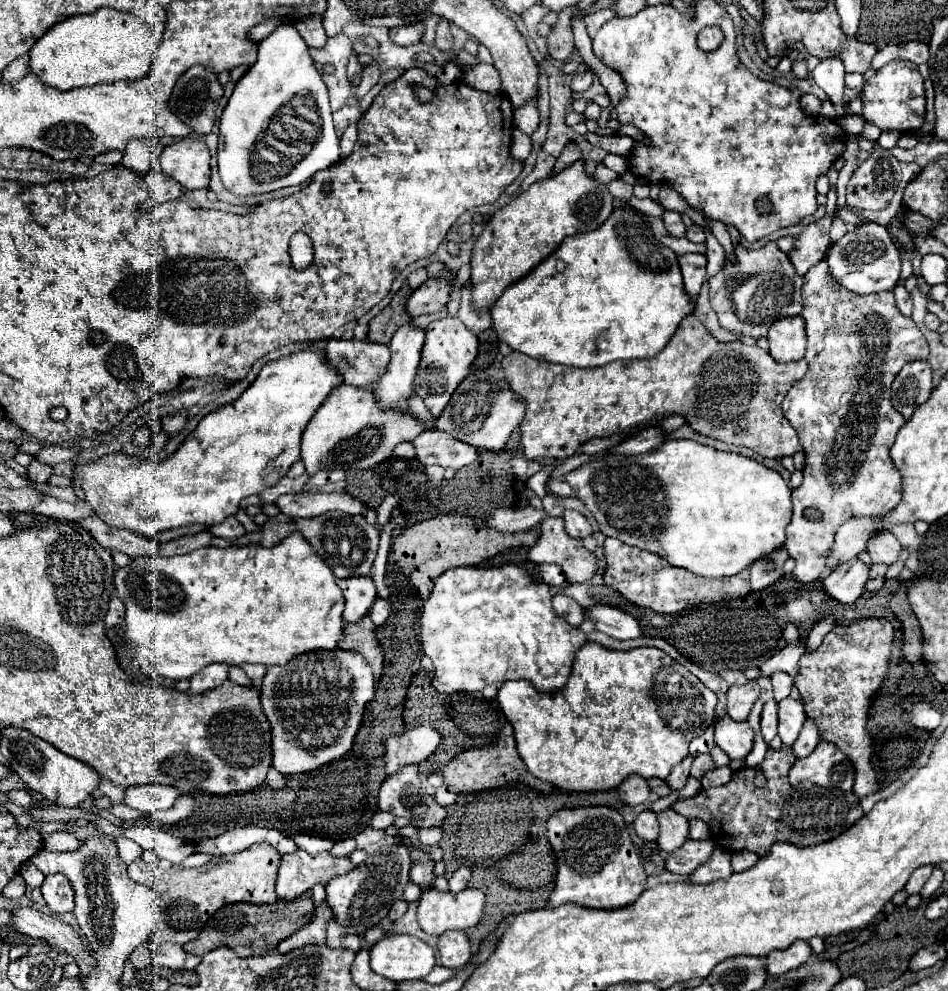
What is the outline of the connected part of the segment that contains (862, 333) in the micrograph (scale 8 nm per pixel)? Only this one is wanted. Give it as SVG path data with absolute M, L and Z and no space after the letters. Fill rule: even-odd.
M824 255L818 265L810 267L802 285L802 317L808 335L808 373L792 385L782 403L784 415L798 431L806 455L804 481L798 489L792 489L794 515L786 529L786 549L790 557L796 559L794 577L800 583L820 579L840 525L854 517L882 517L902 499L902 477L890 461L890 447L906 419L892 407L890 385L904 363L928 357L928 343L922 331L910 317L904 317L898 311L893 291L858 295L842 289L842 285L830 277L826 257L828 255ZM808 509L818 511L822 519L810 519L810 515L806 515Z

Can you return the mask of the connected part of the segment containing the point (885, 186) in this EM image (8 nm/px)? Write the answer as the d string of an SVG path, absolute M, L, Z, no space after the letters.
M874 149L850 177L846 191L848 205L870 211L886 209L900 185L900 179L900 161L884 149Z

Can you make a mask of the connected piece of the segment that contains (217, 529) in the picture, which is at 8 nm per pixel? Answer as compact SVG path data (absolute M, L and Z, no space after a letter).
M234 515L226 517L226 519L224 519L222 523L218 523L218 525L212 525L210 531L212 531L216 537L228 537L228 539L232 539L232 537L242 537L242 535L246 533L244 527L242 527L242 523L240 523Z

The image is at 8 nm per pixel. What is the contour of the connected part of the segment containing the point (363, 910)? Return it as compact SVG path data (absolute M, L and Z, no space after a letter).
M386 845L370 855L362 865L354 867L350 873L334 877L326 885L326 901L348 933L362 935L366 929L378 925L388 915L392 903L404 895L404 889L408 885L408 871L408 849L404 845Z

